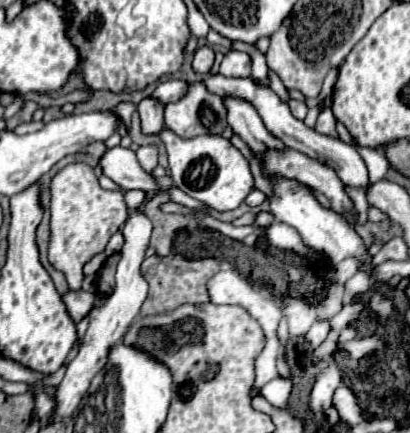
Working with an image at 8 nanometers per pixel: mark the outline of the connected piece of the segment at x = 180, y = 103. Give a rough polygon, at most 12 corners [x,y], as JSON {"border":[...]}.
{"border":[[192,82],[166,104],[164,126],[180,138],[222,134],[222,98]]}

